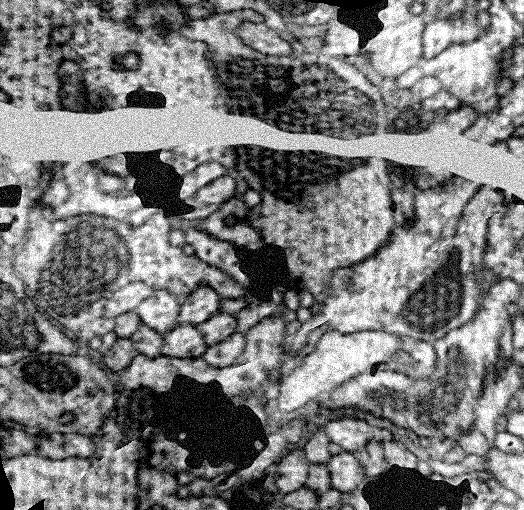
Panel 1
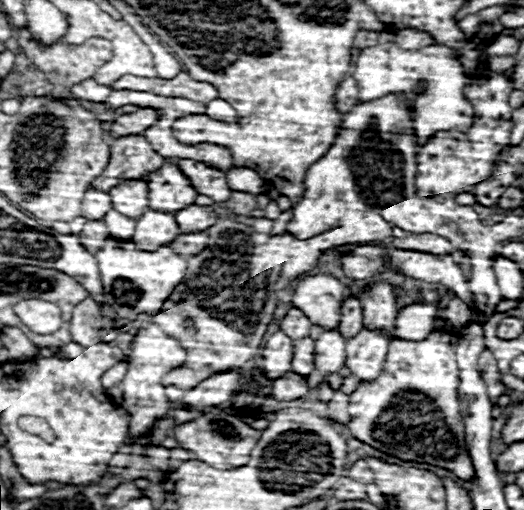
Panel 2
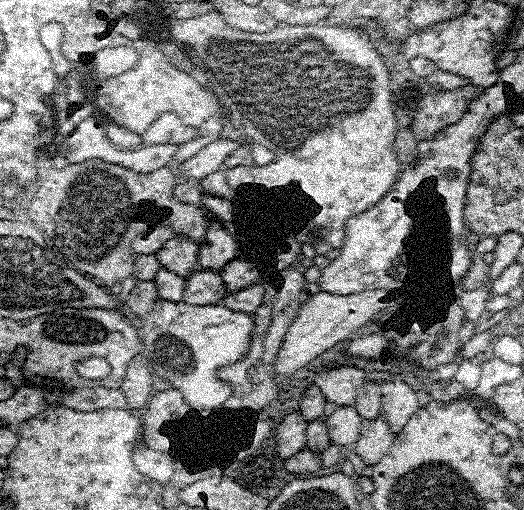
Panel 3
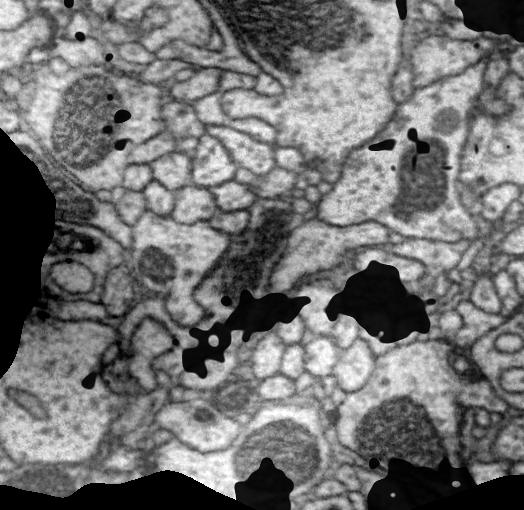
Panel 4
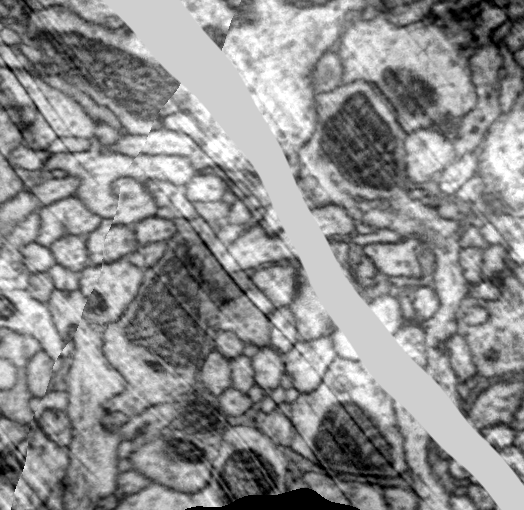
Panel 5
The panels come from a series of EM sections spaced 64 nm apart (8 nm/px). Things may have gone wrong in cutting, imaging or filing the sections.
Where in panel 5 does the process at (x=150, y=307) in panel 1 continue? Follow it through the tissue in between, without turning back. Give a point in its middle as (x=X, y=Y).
(x=70, y=251)

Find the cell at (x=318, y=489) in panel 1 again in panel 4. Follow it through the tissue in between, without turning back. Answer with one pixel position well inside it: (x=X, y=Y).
(x=292, y=365)

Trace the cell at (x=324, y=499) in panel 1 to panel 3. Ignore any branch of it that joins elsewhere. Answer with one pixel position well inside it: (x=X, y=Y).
(x=331, y=456)

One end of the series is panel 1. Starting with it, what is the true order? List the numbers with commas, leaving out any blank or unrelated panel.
1, 3, 4, 2, 5

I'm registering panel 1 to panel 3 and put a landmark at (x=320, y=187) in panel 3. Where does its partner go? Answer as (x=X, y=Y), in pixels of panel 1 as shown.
(x=310, y=231)

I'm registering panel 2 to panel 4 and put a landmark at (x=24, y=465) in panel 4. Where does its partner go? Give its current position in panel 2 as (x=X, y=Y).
(x=42, y=493)

